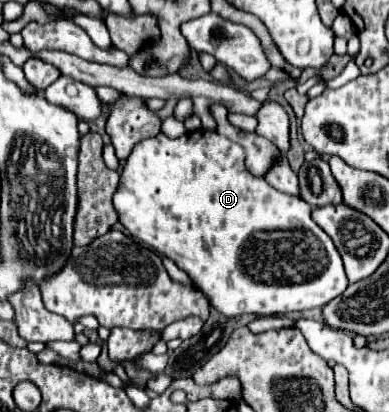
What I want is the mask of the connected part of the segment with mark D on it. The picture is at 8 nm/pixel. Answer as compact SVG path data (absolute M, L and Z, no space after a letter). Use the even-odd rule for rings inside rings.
M195 130L195 132L185 132L179 138L169 138L163 132L159 132L153 138L145 138L141 140L133 152L129 154L123 170L121 170L121 182L119 188L113 196L113 206L119 214L119 222L129 230L132 238L151 248L161 256L166 256L169 260L173 260L181 270L187 272L187 276L193 280L195 288L199 292L205 294L205 298L209 300L209 304L219 310L221 314L233 318L239 314L255 314L255 316L271 316L271 314L289 314L289 312L297 312L297 310L309 310L309 308L321 308L327 302L331 302L335 296L343 294L343 290L349 286L349 280L345 276L343 270L343 262L341 256L333 244L333 240L315 224L315 220L311 220L311 206L305 204L305 200L301 200L299 196L291 196L285 192L275 190L273 186L269 186L265 182L265 178L261 176L253 176L247 168L245 168L245 152L239 144L231 142L229 138L211 132L211 130Z

